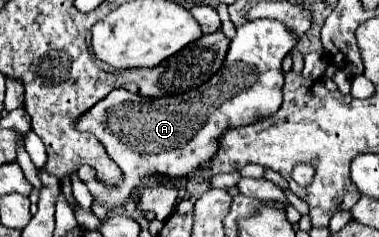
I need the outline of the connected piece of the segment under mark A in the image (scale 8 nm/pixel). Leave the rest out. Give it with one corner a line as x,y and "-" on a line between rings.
279,20
245,22
245,24
237,26
237,34
231,40
231,48
229,48
229,54
227,54
227,60
225,60
221,72
217,72
217,76
213,76
209,82
205,82
197,90
191,90
191,92
185,92
179,96
159,98
159,100
157,98
155,100
141,98
137,94
129,94
127,90
113,90
107,98
97,102
89,110
89,114
85,114
85,118
81,118
81,122
77,122
77,126
81,126
81,130
85,130
85,132
95,134
99,138
99,142
103,142
107,156
121,168
123,178
115,186
105,186
103,180
97,180
93,166
81,166
79,178
87,184
89,192
93,194
93,200
103,206
109,206
109,208
123,206
129,200
131,190
135,186
141,186
155,172
169,176
169,178
189,176
191,172
199,170
205,162
209,162
209,158
213,158
213,154
217,152
217,136
221,136
221,132
225,132
225,128
241,126
245,122
255,122
259,118
269,118
271,114
275,114
283,102
281,62
289,54
289,50
297,44
297,40
299,38

